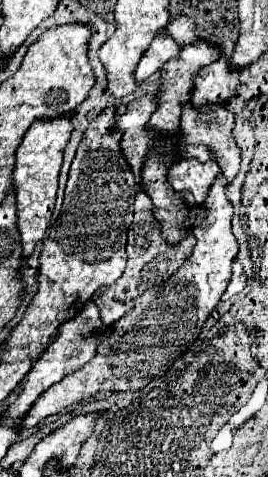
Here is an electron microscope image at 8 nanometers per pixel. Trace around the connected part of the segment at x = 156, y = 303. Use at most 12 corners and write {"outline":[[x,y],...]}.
{"outline":[[219,174],[197,246],[23,420],[143,388],[197,340],[239,250]]}

